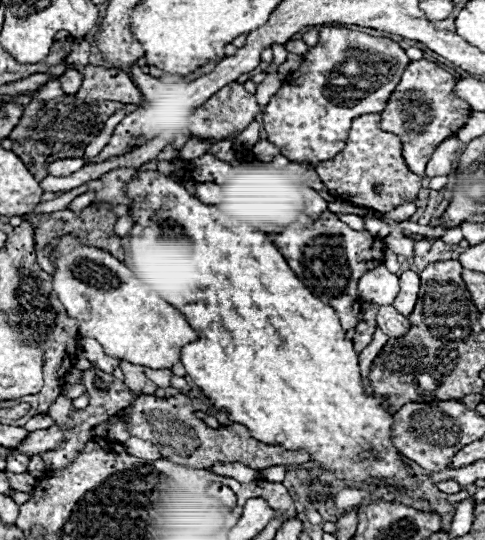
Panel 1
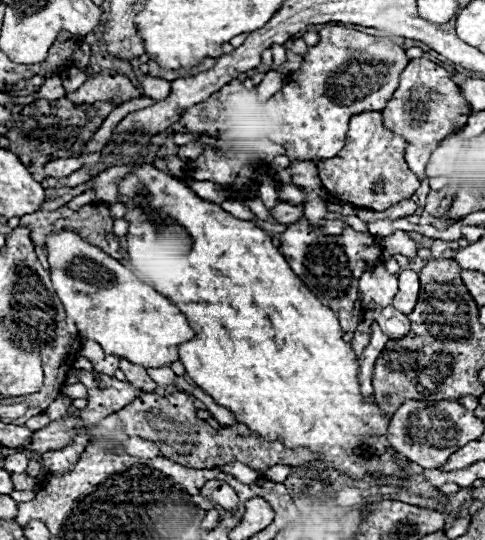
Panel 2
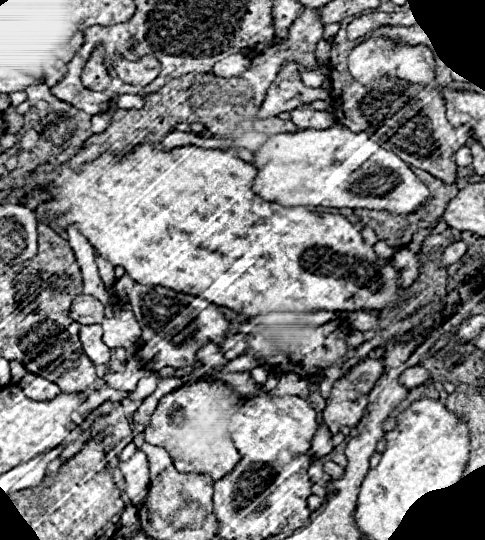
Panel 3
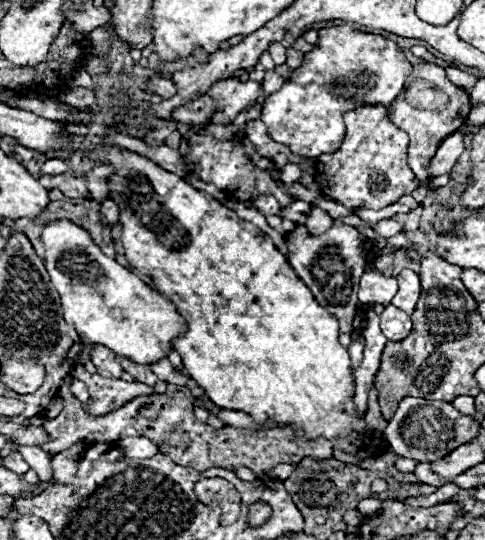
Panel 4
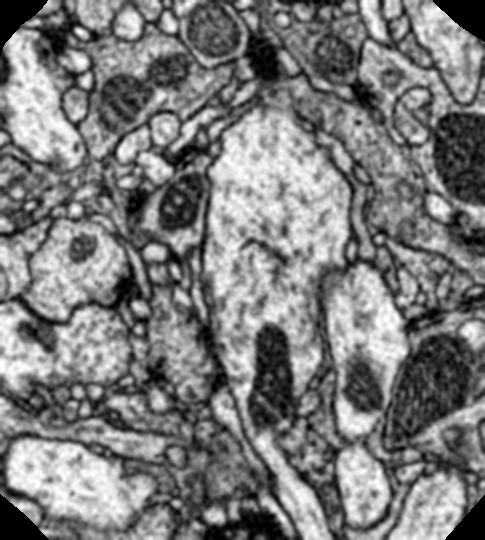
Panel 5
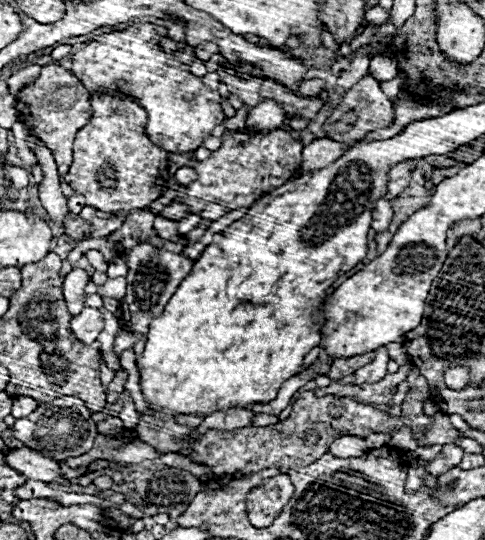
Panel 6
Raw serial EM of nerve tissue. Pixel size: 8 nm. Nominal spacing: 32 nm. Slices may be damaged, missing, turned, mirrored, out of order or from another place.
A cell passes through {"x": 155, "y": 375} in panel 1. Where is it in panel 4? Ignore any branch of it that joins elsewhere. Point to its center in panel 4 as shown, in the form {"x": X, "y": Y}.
{"x": 164, "y": 370}

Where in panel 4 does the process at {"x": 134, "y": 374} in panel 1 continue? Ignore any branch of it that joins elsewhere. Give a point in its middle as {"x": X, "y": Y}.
{"x": 141, "y": 373}

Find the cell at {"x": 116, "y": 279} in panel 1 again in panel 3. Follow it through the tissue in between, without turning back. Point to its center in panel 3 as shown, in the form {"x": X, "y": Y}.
{"x": 316, "y": 168}

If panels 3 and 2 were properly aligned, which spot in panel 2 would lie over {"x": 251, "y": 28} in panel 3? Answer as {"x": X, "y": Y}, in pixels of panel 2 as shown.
{"x": 102, "y": 467}

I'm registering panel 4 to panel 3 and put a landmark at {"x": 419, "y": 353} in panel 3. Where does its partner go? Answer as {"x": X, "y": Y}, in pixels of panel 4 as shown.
{"x": 141, "y": 103}

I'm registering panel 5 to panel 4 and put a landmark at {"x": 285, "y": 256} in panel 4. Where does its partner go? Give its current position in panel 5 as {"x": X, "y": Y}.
{"x": 201, "y": 252}

